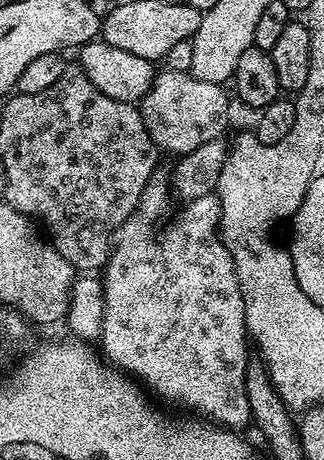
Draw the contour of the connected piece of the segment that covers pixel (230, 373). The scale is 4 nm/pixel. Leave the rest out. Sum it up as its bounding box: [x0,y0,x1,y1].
[101,178,252,430]

